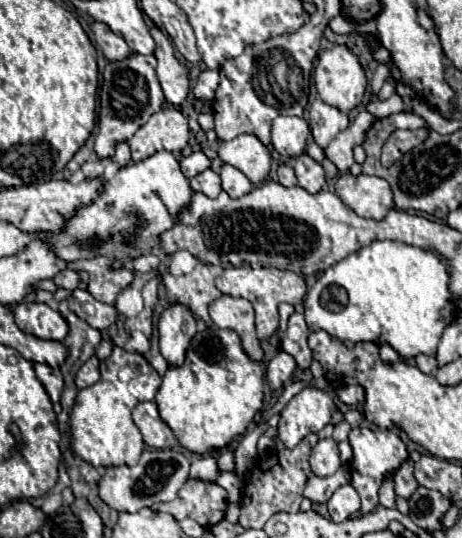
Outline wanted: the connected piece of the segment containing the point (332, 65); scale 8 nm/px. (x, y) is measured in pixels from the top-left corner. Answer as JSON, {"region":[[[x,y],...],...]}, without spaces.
{"region":[[[347,46],[327,48],[319,56],[319,62],[317,62],[315,72],[313,72],[313,80],[315,80],[315,88],[317,88],[317,94],[321,96],[321,100],[325,104],[331,104],[331,106],[339,108],[341,112],[349,112],[355,106],[359,106],[363,102],[363,94],[367,90],[365,70],[359,64],[359,58]]]}

